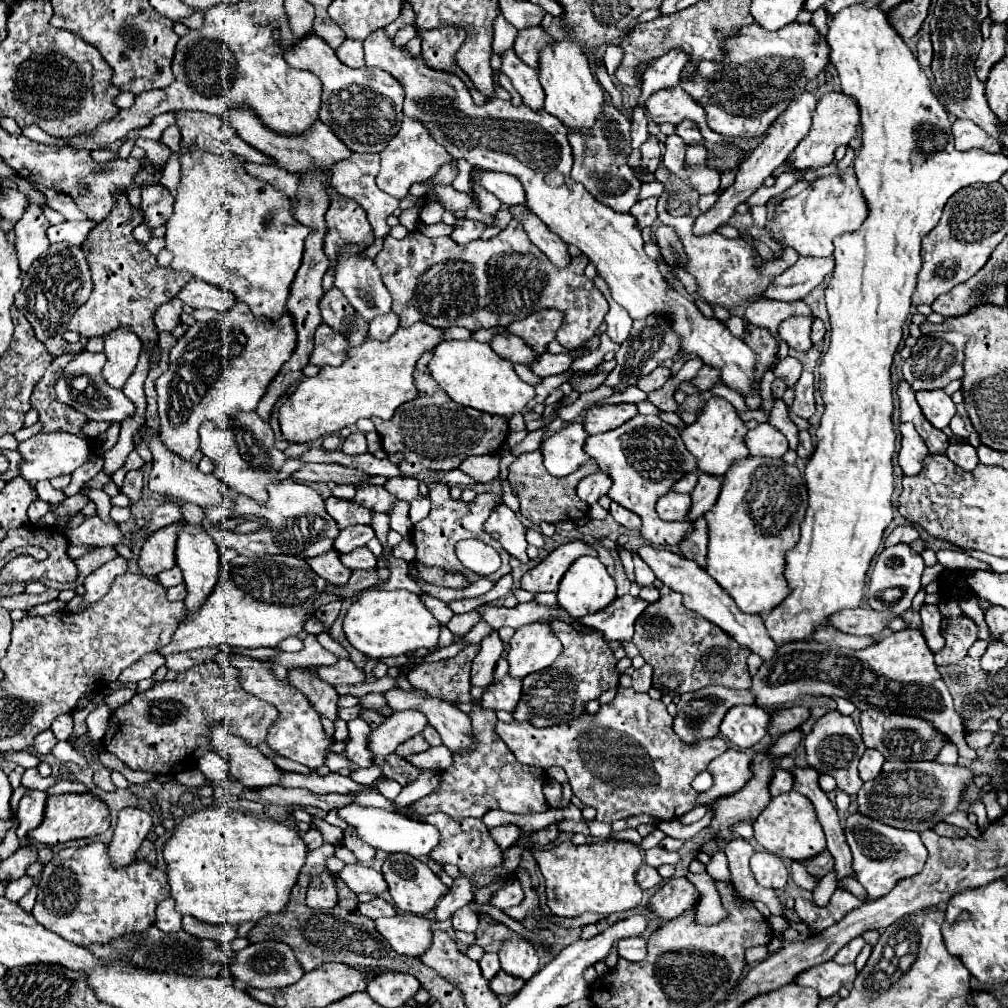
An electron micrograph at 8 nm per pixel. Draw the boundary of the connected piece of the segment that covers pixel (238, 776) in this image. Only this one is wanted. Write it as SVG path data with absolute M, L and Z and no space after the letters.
M217 722L213 726L211 744L213 750L229 762L231 776L243 786L261 788L279 782L281 770L249 742L235 736L229 726L225 726L225 722Z

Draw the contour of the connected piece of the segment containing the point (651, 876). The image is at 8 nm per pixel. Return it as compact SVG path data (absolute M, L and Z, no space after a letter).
M641 864L641 868L639 868L639 872L637 872L635 878L637 878L637 882L639 882L639 886L641 886L643 890L647 890L647 888L657 888L657 886L661 884L659 872L657 872L655 868L647 866L647 864Z

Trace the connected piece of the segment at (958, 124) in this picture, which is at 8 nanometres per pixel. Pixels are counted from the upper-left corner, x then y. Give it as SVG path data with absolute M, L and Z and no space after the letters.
M955 120L953 140L955 140L957 150L983 148L989 152L1001 152L1001 144L995 138L991 138L983 128L975 126L975 122L971 120Z

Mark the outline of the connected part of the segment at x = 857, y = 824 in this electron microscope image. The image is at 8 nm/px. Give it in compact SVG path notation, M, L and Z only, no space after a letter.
M851 812L847 816L845 836L847 836L847 844L851 846L851 852L853 852L855 876L867 890L869 900L877 900L877 898L889 894L899 880L911 878L913 874L921 872L923 864L927 860L927 850L917 832L887 826L887 824L877 822L859 812Z

